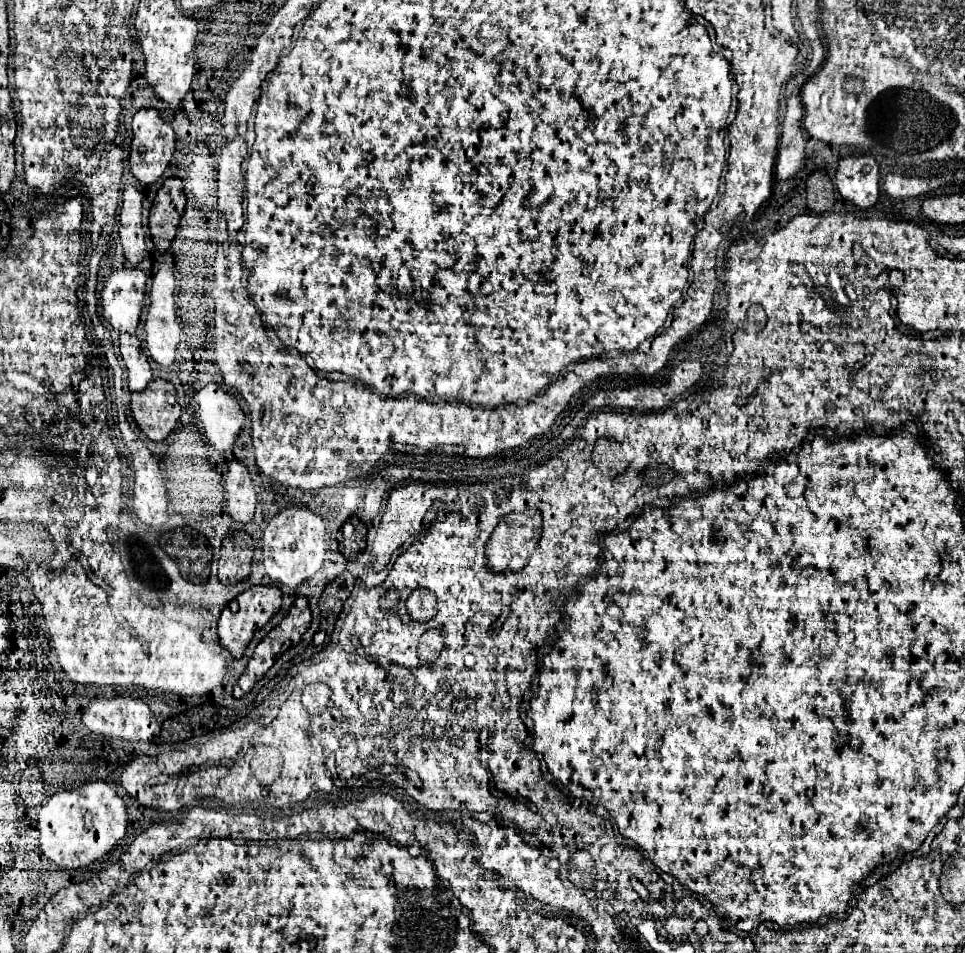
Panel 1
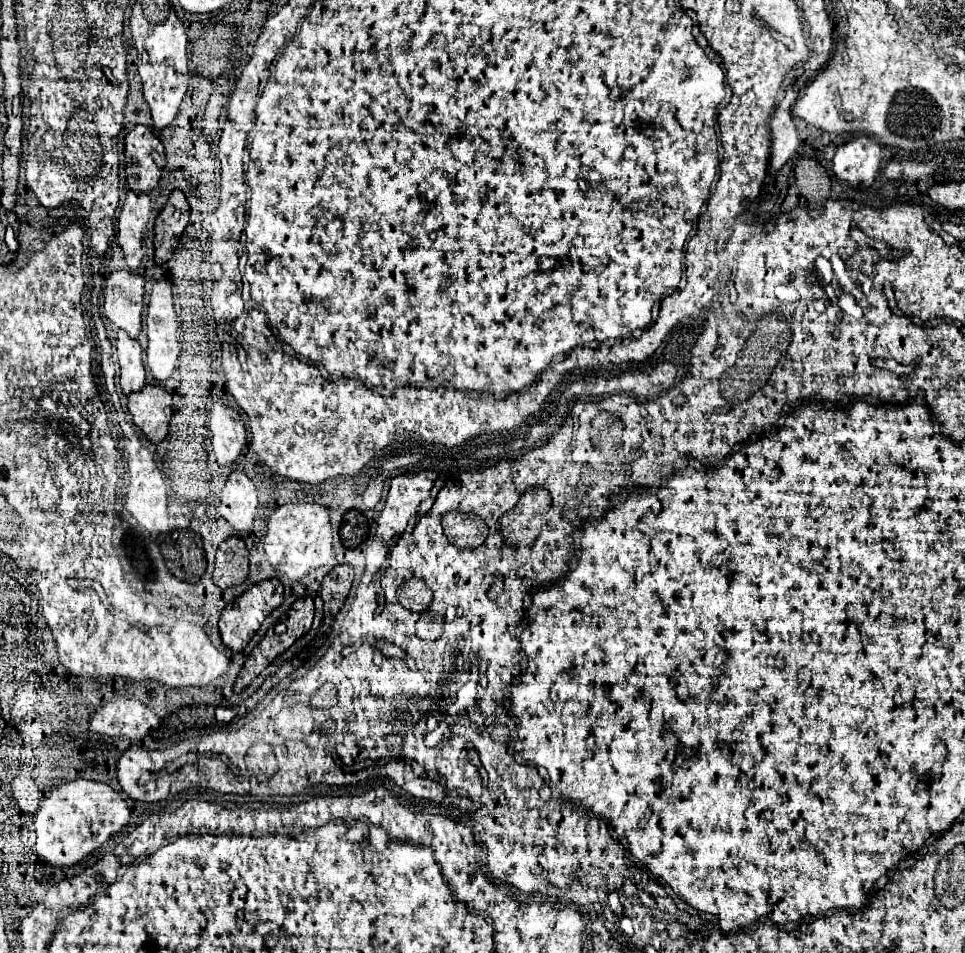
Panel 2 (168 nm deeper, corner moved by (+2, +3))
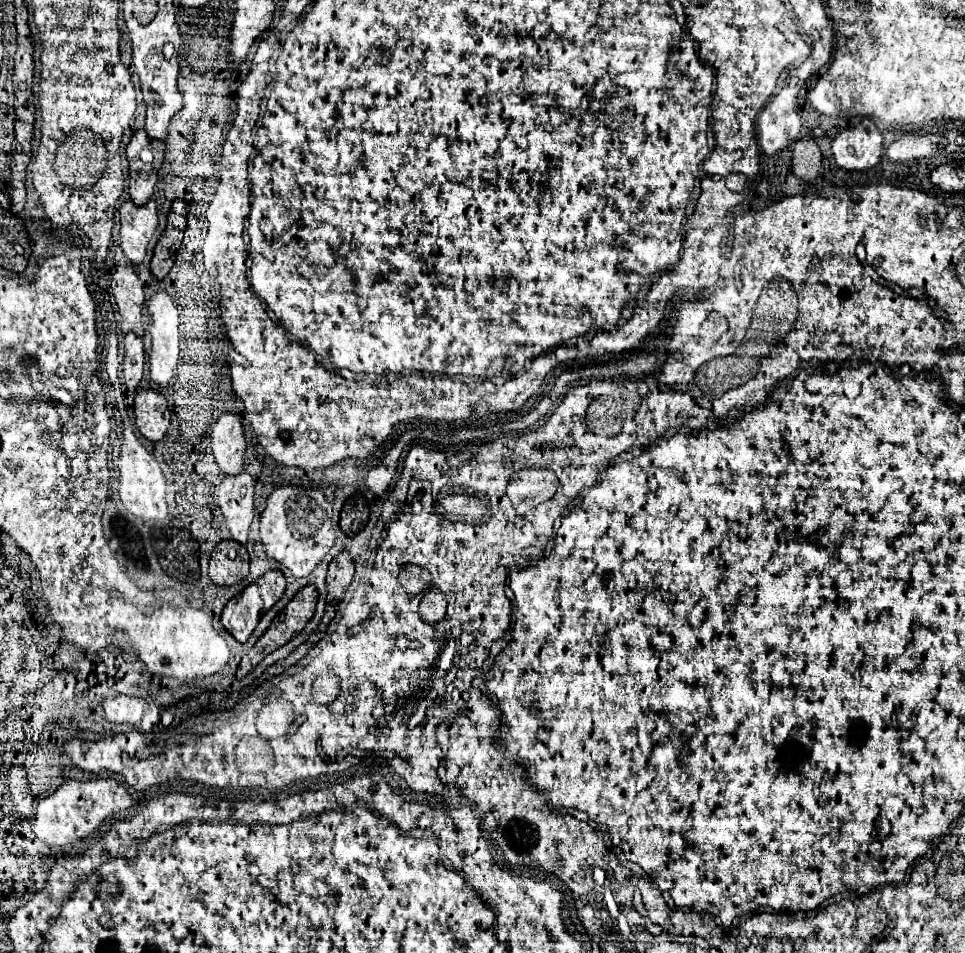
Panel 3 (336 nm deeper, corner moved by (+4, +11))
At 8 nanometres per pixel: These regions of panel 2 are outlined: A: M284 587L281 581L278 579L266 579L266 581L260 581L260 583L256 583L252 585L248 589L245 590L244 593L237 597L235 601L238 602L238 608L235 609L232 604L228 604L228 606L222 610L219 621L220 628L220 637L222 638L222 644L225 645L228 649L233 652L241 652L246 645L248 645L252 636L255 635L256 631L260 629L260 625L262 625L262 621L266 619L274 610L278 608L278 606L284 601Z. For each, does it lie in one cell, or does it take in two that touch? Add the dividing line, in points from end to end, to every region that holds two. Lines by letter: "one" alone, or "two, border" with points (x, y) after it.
A: one

